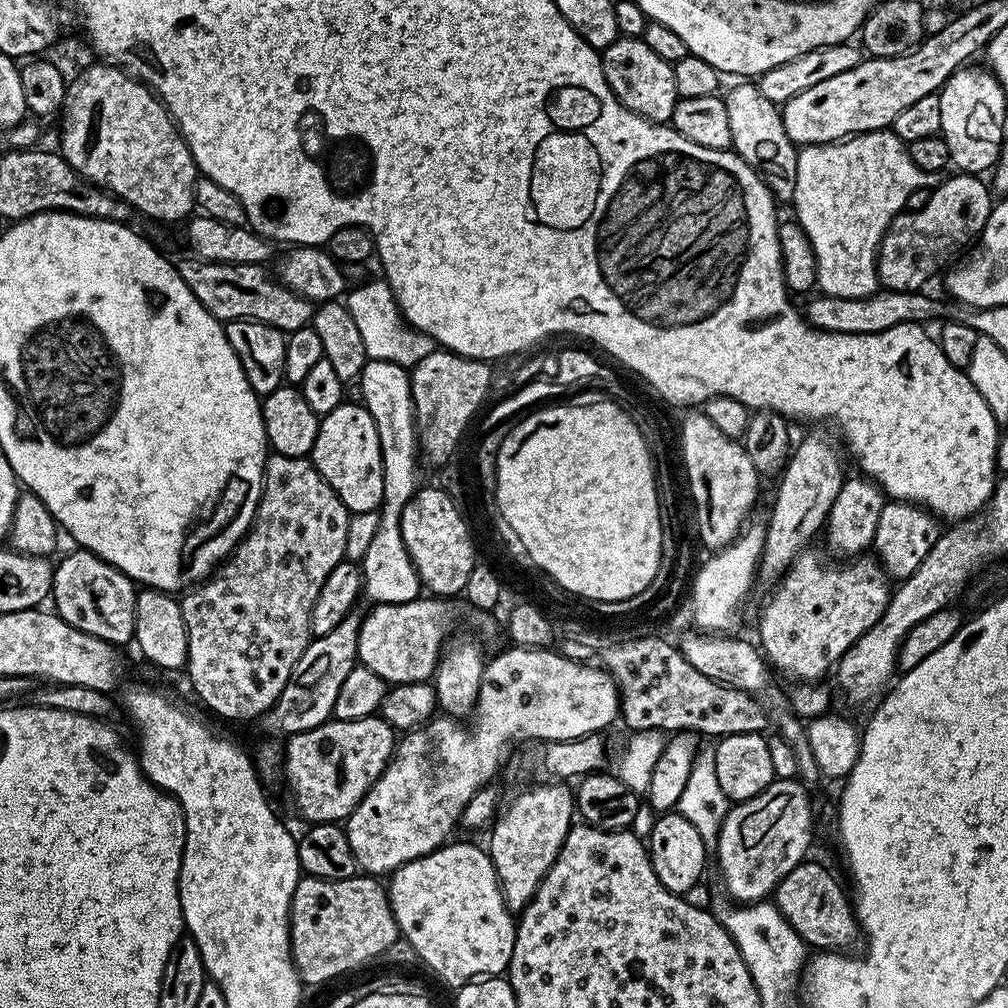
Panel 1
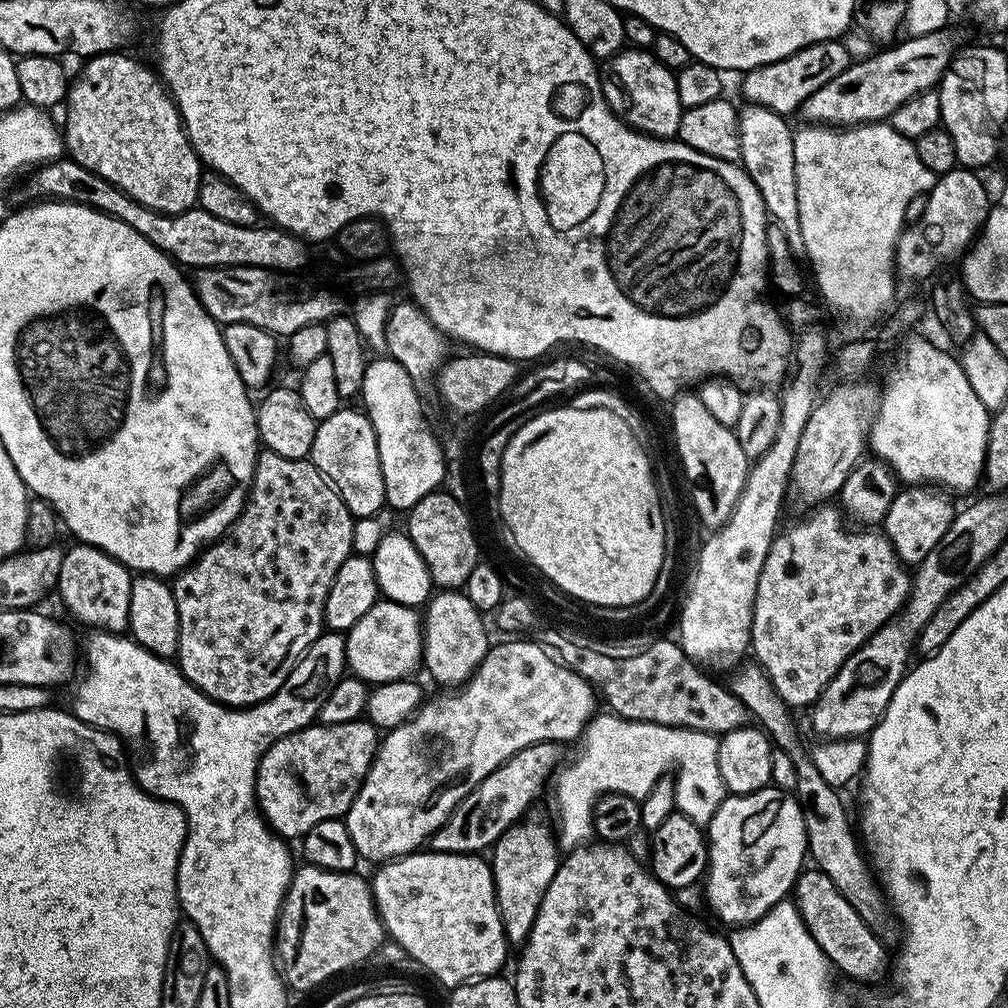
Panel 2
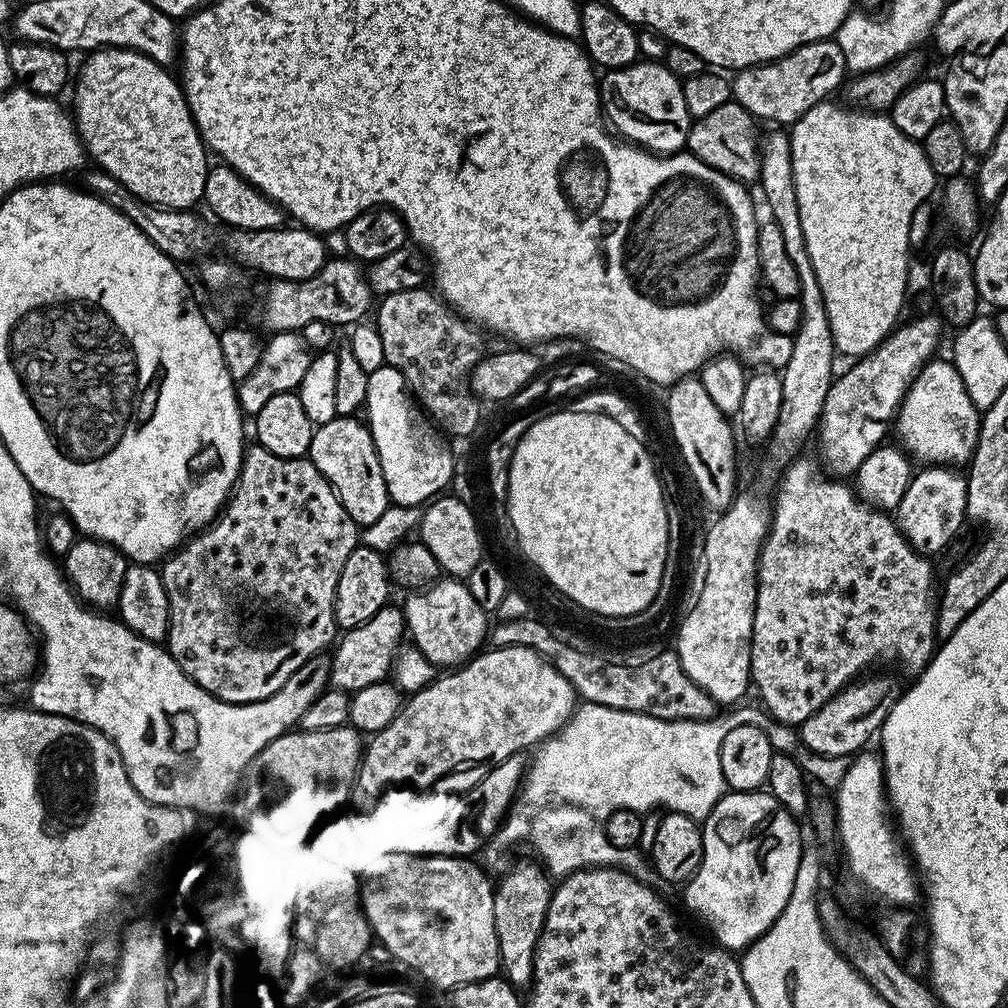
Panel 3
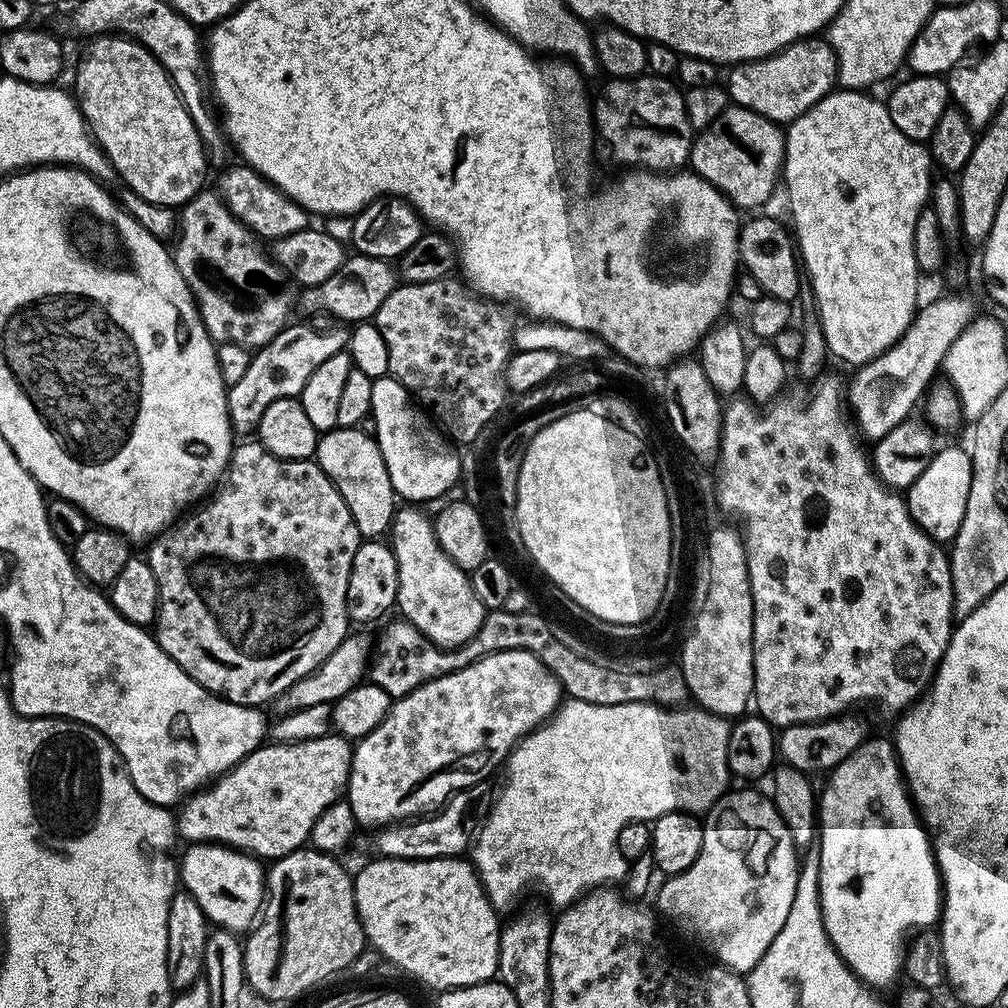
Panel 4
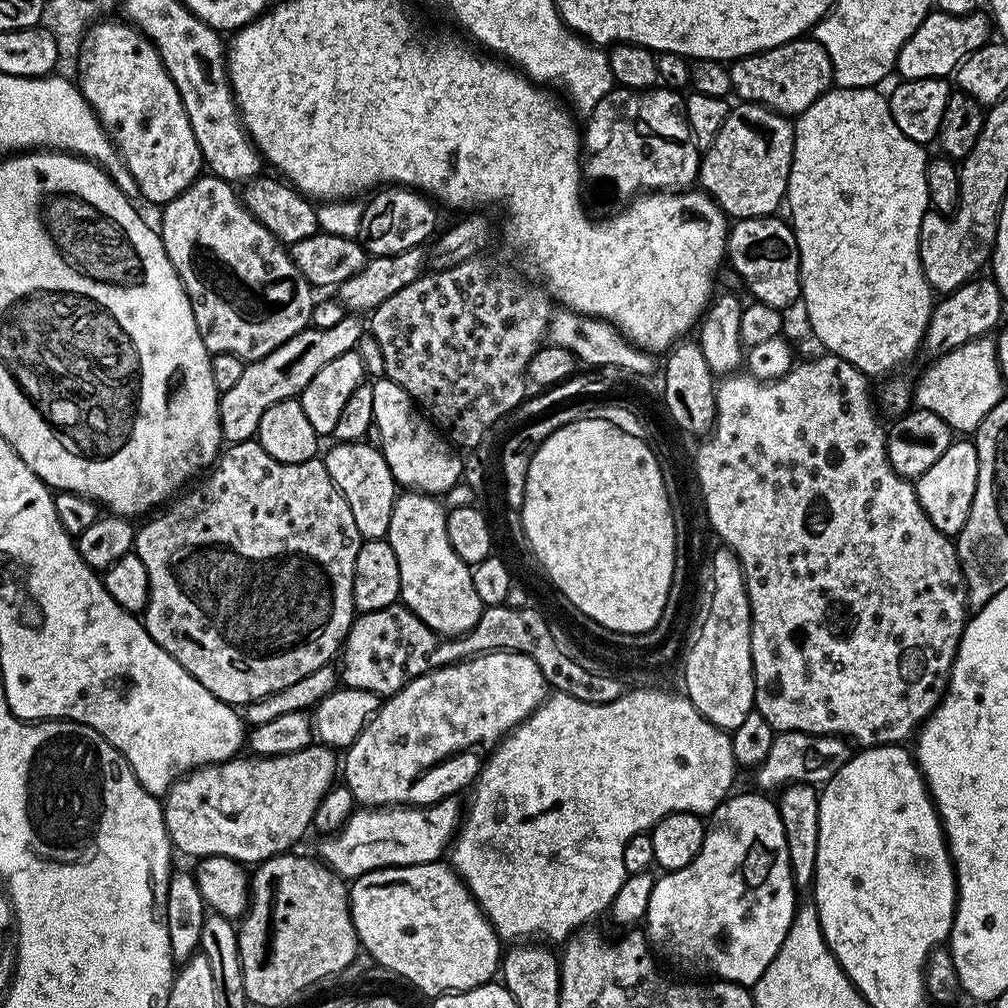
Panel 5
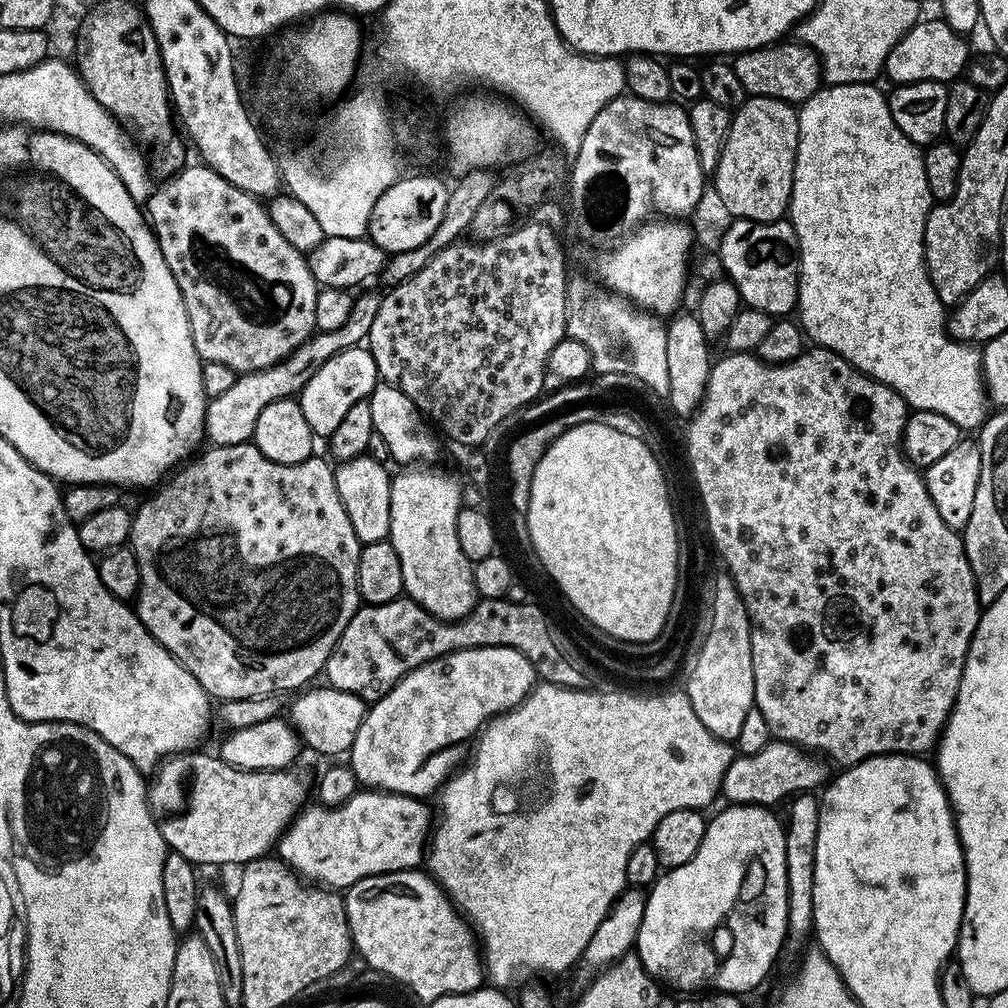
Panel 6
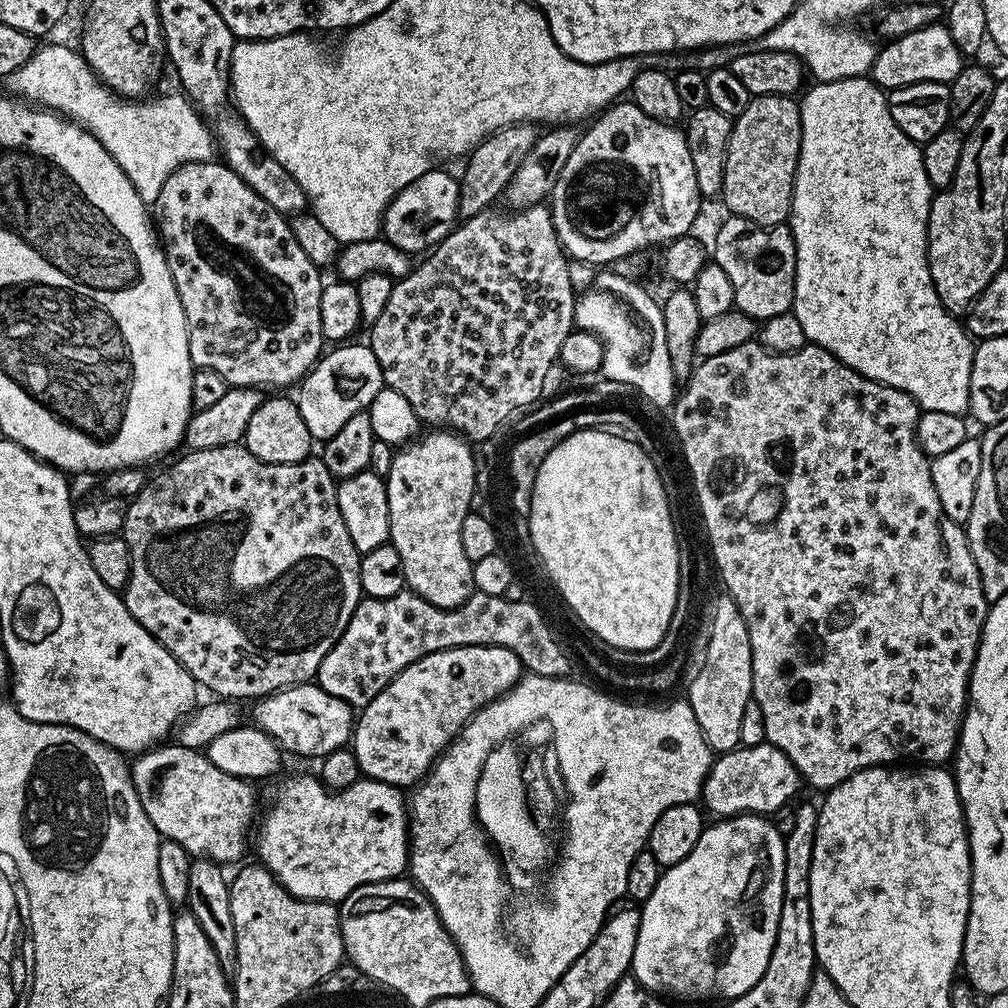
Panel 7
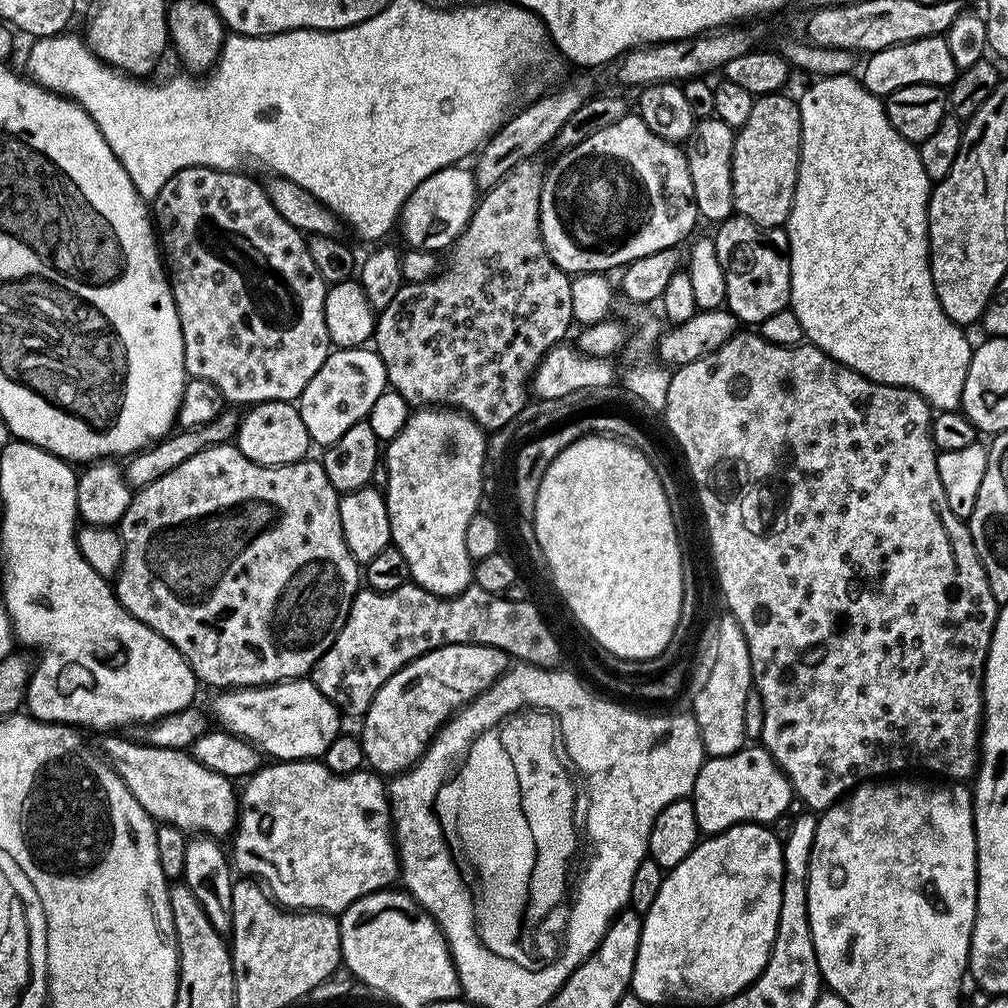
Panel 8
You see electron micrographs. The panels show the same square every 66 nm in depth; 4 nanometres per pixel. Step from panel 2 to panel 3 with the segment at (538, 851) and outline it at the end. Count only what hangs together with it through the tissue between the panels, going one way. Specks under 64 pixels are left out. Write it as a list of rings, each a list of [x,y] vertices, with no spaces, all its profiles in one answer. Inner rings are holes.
[[[529,858],[518,861],[505,874],[504,881],[494,888],[494,930],[498,934],[500,966],[508,983],[517,990],[527,989],[532,983],[536,947],[554,891],[551,882],[549,873],[535,859]]]

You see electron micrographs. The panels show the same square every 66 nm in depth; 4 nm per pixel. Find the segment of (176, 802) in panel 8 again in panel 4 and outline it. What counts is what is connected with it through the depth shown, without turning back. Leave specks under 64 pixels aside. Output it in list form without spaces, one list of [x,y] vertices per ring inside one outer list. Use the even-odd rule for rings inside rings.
[[[339,734],[289,744],[265,743],[224,773],[219,780],[201,788],[199,792],[193,792],[179,805],[179,835],[181,832],[188,842],[215,842],[257,858],[279,858],[287,852],[295,852],[311,837],[318,814],[322,814],[322,810],[335,804],[347,793],[352,749],[350,741]]]

